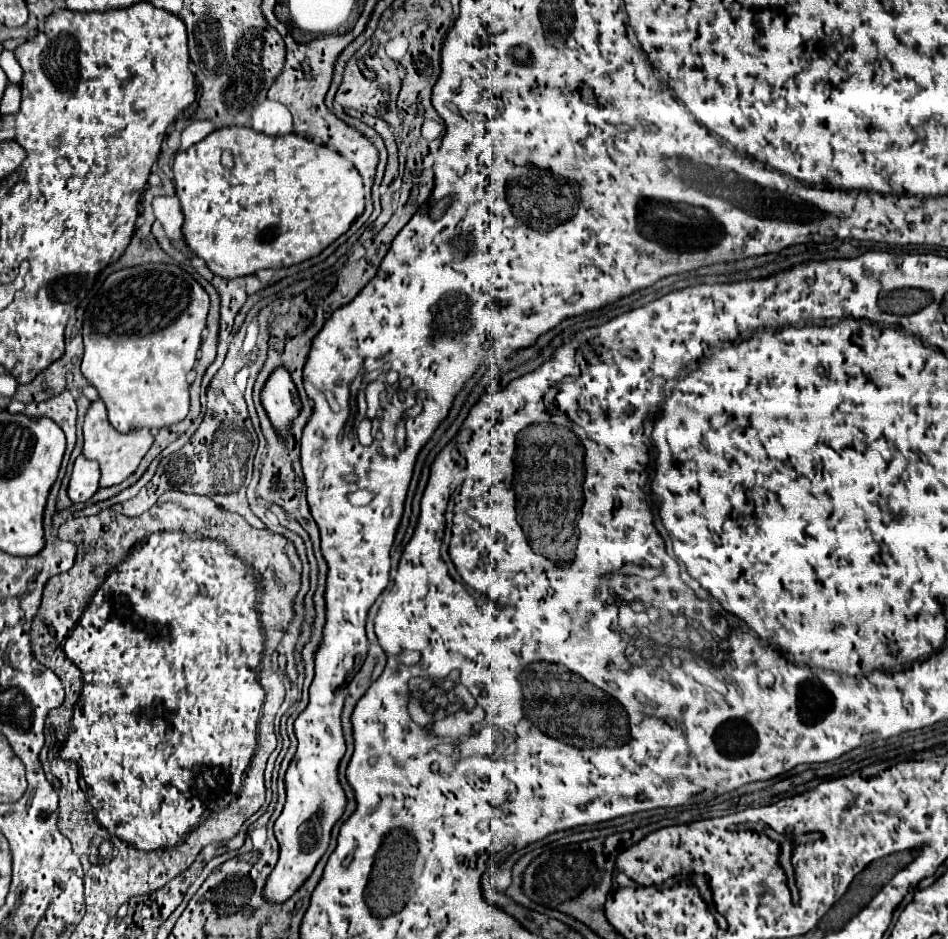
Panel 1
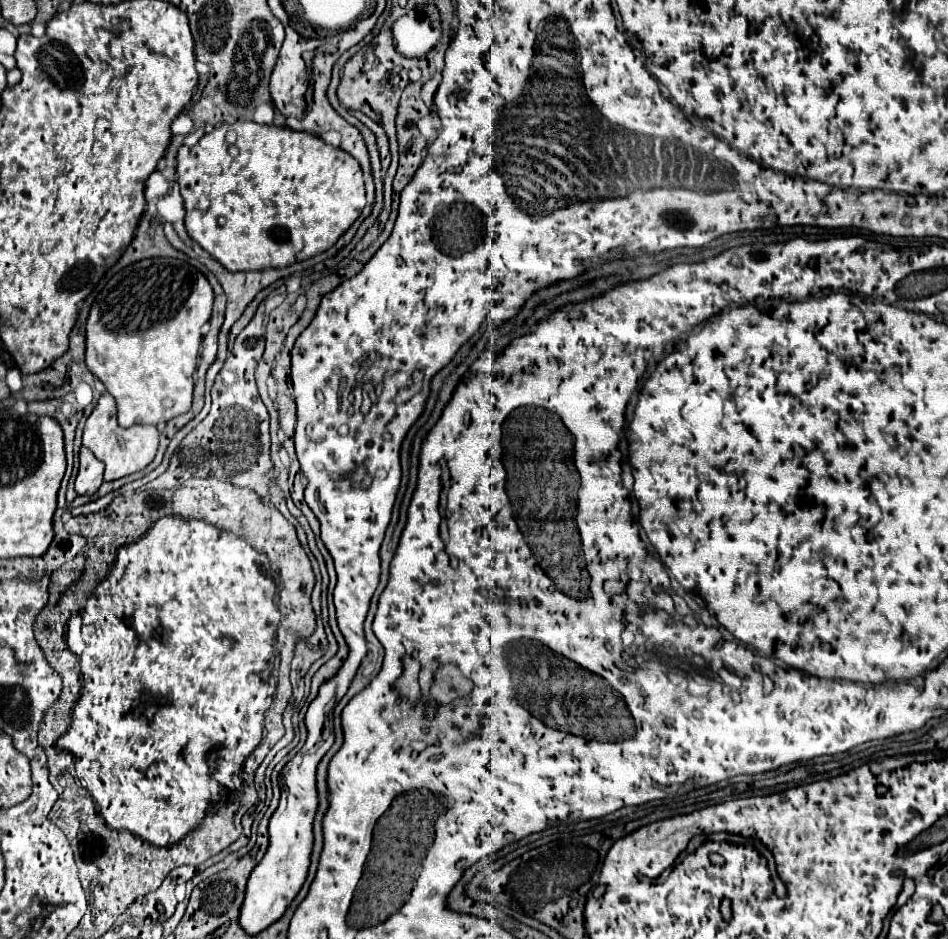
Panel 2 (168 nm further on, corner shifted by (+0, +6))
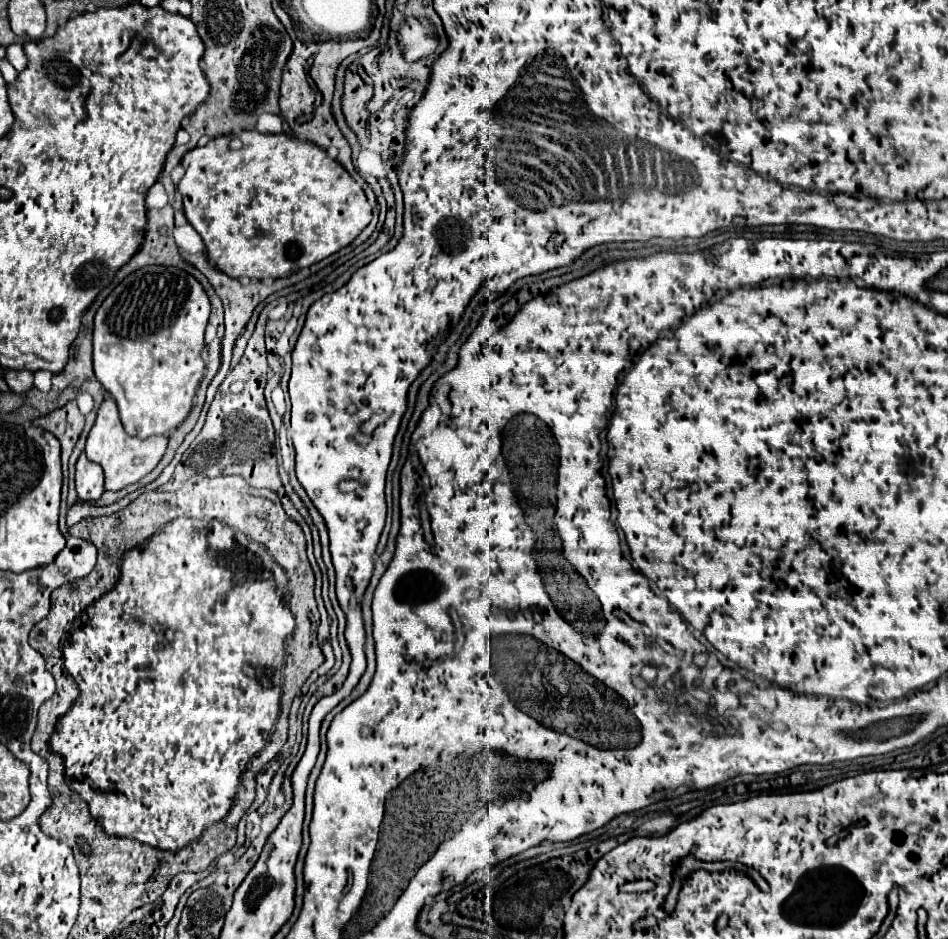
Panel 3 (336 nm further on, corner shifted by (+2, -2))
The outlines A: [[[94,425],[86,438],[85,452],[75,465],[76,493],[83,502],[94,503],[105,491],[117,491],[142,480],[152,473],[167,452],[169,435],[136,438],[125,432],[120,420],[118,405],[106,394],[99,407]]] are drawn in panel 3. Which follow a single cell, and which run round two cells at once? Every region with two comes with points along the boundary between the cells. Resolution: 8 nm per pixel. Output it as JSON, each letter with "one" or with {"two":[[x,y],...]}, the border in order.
{"A":{"two":[[84,452],[89,459],[97,463],[102,469],[105,490]]}}

